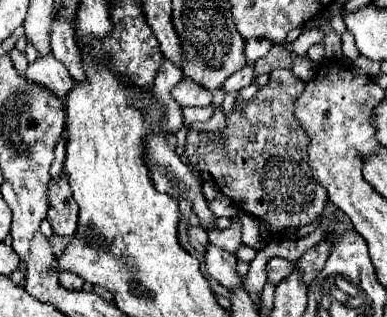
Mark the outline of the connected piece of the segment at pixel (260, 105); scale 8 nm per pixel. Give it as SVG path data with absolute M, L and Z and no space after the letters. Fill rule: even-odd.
M275 69L269 75L269 83L259 87L253 99L245 105L237 105L227 117L227 129L217 133L211 143L203 145L201 131L189 131L184 153L192 168L207 171L217 187L239 209L265 221L273 235L287 231L289 227L303 227L315 223L325 205L327 191L313 179L307 165L309 137L303 137L303 213L299 213L299 185L295 185L295 173L299 173L299 161L295 161L295 133L299 125L293 117L293 101L303 91L303 81L293 75L291 69ZM223 141L223 145L217 145Z

